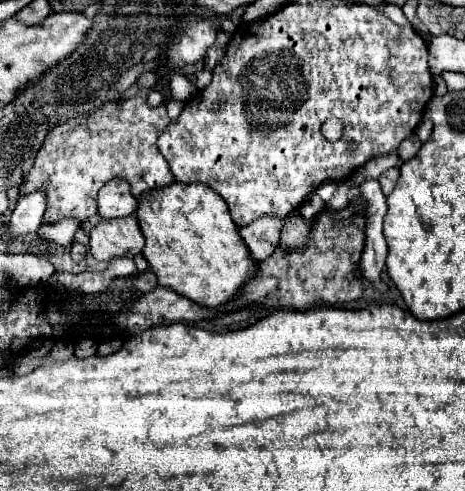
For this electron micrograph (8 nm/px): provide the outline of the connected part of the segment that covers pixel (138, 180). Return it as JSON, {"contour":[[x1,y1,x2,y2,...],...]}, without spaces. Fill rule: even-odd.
{"contour":[[139,91,129,99,107,101,93,113,67,119,47,133,33,169,19,185,19,195,45,191,45,223,57,223,67,217,83,223,97,213,97,191,111,179,125,179,135,197,143,191,165,187,173,183,173,173,157,149,157,137,169,121,165,105,151,107,147,103,147,91]]}

